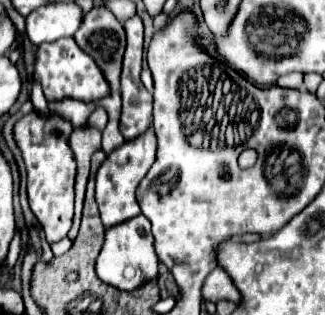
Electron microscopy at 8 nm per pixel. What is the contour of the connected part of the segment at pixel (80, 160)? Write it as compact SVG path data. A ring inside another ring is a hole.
M85 124L73 130L71 136L71 144L73 144L73 152L77 156L77 200L75 200L75 220L73 220L73 228L69 232L69 238L73 240L79 232L79 222L81 222L81 210L83 210L83 198L85 198L85 188L87 188L87 180L89 180L89 172L91 172L91 156L95 150L101 148L101 130Z

